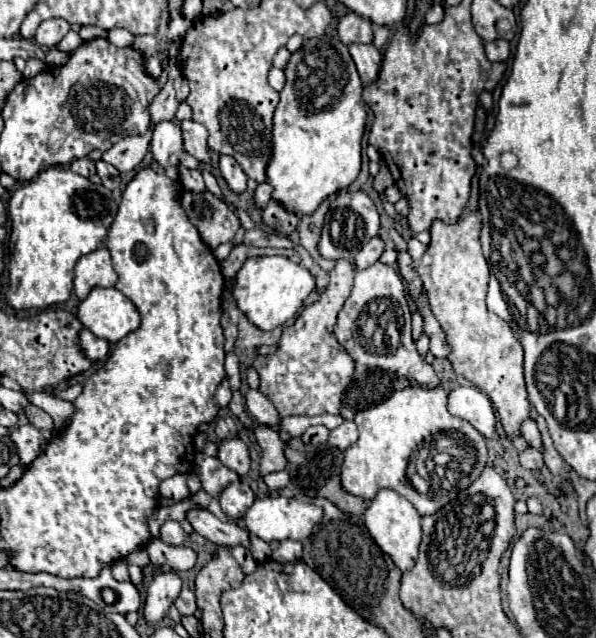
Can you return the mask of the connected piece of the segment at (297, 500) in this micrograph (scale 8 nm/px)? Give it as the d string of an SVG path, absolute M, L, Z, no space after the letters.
M303 494L293 496L293 498L285 498L285 496L267 496L267 498L257 498L253 502L253 506L245 512L243 520L247 524L247 530L255 536L259 536L265 542L271 540L297 540L297 542L305 542L313 528L321 522L323 518L323 508L313 504L311 500L307 500Z

